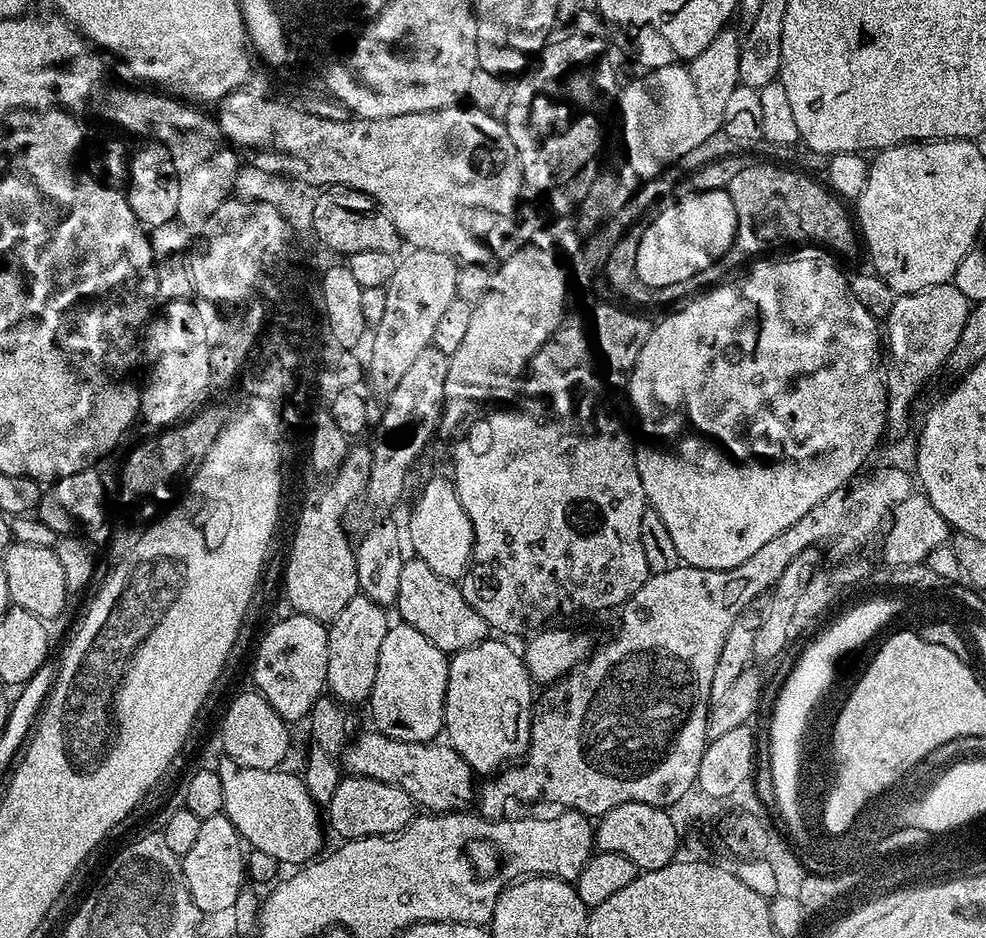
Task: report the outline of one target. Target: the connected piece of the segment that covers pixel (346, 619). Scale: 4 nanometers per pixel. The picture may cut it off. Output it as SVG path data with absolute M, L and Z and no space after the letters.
M357 594L346 602L342 614L327 625L328 665L326 666L327 691L332 699L345 706L360 704L369 699L374 686L374 674L378 674L378 650L390 627L388 612L382 605L375 604L370 598Z

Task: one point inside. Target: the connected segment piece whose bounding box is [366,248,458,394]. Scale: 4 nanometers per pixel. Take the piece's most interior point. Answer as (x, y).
(423, 286)

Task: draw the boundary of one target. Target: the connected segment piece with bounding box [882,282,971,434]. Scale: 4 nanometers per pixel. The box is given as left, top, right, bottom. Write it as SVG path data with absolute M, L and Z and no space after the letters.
M952 282L928 287L918 292L903 293L896 298L890 314L884 319L884 355L882 358L884 388L887 391L887 429L890 432L902 434L907 431L906 426L912 404L940 368L942 370L947 365L949 354L954 350L962 334L970 311L970 301Z

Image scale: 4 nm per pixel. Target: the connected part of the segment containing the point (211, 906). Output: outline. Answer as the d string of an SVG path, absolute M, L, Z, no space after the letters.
M221 814L200 821L198 838L183 856L182 867L190 898L194 898L200 913L224 913L234 906L246 884L246 852L228 816Z

